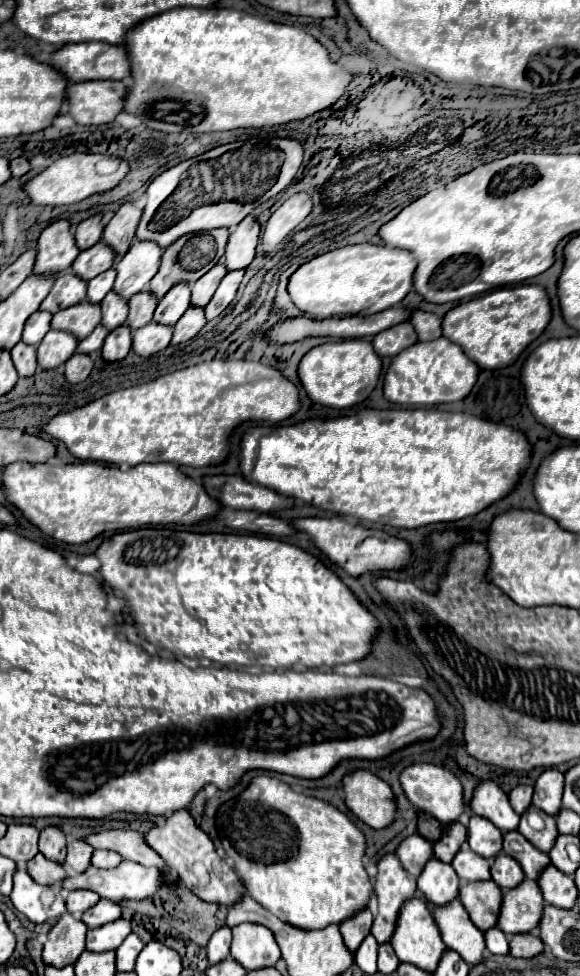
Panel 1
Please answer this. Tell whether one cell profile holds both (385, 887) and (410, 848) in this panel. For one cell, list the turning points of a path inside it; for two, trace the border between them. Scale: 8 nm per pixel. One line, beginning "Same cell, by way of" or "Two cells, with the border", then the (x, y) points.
Two cells, with the border (396, 855), (402, 863), (404, 870), (412, 878), (417, 879)

